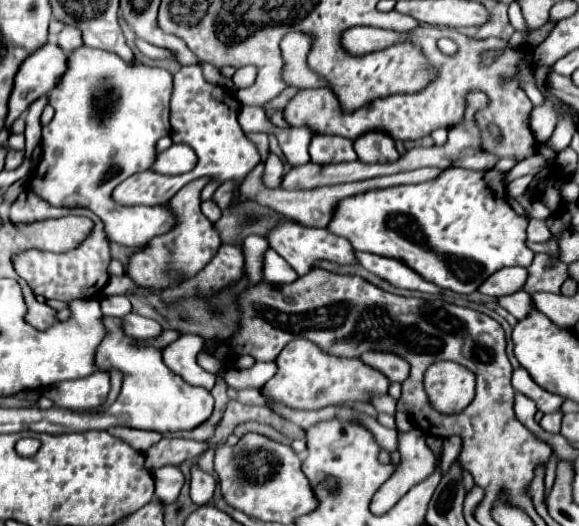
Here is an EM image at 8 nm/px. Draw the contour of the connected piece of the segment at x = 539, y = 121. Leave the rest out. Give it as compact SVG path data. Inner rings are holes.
M546 98L541 106L534 107L531 112L530 127L533 137L539 143L546 141L553 134L557 122L558 114L555 111L555 106Z

